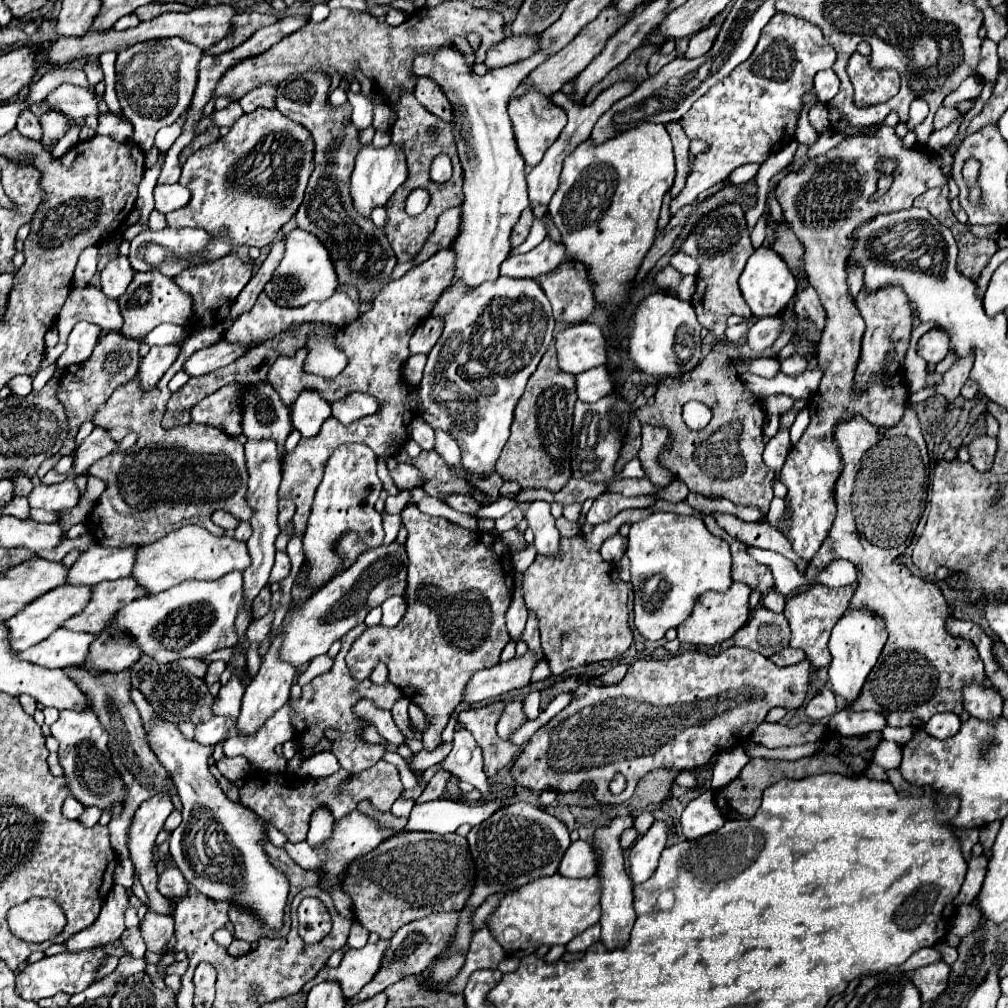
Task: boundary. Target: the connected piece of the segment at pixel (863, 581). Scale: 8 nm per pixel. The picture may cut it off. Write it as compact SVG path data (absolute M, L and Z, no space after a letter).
M906 403L902 421L896 427L880 429L872 427L862 415L852 415L852 419L840 421L834 431L836 445L840 447L840 455L844 461L844 469L840 473L840 479L836 479L836 519L832 523L832 529L828 531L828 537L824 539L820 553L806 569L806 581L814 581L818 573L830 565L836 559L846 559L858 567L858 586L854 591L850 607L860 609L868 607L880 613L886 619L888 625L888 641L882 649L882 655L874 669L870 671L858 699L850 703L846 709L850 711L876 711L886 717L888 725L894 727L906 727L912 723L912 719L920 719L926 723L932 715L940 711L952 711L960 715L964 711L964 697L962 689L968 681L978 683L982 687L988 687L990 681L984 671L984 663L978 657L978 651L972 641L964 641L958 637L952 637L944 621L950 617L950 609L944 601L942 591L926 583L918 577L914 577L906 567L902 567L896 557L904 553L904 549L910 545L916 525L924 513L926 505L926 491L928 491L928 449L924 443L924 437L920 433L920 421L916 417L916 411L912 409L912 403Z

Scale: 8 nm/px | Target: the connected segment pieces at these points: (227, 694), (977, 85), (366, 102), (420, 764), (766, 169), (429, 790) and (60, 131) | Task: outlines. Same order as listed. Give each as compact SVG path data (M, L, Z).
M234 675L234 677L230 679L230 683L220 689L218 701L216 701L214 707L212 707L214 713L216 713L216 715L230 715L230 717L240 715L242 695L244 695L244 687L240 685L238 677Z
M974 77L966 79L954 93L950 93L950 95L946 97L944 105L946 105L946 107L956 107L958 103L962 103L962 101L966 101L966 99L978 97L980 91L982 91L982 85L984 85L984 79L974 79Z
M344 79L340 81L340 87L346 89L346 93L348 93L348 103L352 105L352 123L356 125L358 131L364 131L366 127L372 125L372 103L370 103L370 99L366 99L362 93L354 95L348 87L348 81L344 81Z
M448 743L448 745L442 747L442 749L434 749L434 751L424 751L424 749L422 749L422 751L414 753L412 759L406 761L406 765L408 765L410 771L424 771L424 769L440 763L440 761L450 753L450 749L452 749L452 743Z
M790 141L786 147L782 147L778 153L772 153L758 169L754 183L758 191L768 191L772 177L776 177L782 169L786 169L794 159L794 141Z
M438 771L438 773L432 777L432 781L426 785L424 793L422 793L422 795L416 799L416 805L424 803L424 801L432 801L432 799L442 797L442 793L444 793L444 785L446 785L448 775L450 775L448 771Z
M46 111L40 117L40 125L44 131L44 139L40 139L42 147L48 147L56 141L60 141L76 123L72 123L66 115L60 115L60 111Z

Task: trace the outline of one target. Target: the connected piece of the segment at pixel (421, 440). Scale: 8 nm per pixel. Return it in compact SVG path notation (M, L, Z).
M412 419L408 425L408 437L414 439L422 449L432 449L434 447L434 433L428 423L422 423L422 419Z

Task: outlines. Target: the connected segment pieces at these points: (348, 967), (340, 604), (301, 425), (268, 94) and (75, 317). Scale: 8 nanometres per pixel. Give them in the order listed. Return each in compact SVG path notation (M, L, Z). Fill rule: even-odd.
M380 939L374 945L368 943L362 949L348 949L336 969L328 969L328 967L320 969L318 975L303 986L302 991L307 993L316 983L334 979L342 985L344 997L352 999L354 995L360 993L364 985L372 981L372 975L380 971L380 963L386 949L388 949L388 939Z
M392 541L390 545L380 545L372 551L364 551L348 569L344 569L340 575L332 577L330 583L318 589L316 595L312 595L294 613L294 617L284 627L280 627L284 631L284 643L280 649L282 659L290 661L296 667L302 667L304 663L310 663L314 657L328 653L330 645L338 641L346 631L360 625L372 607L382 605L388 597L404 595L406 569L406 547L398 541Z
M304 389L290 409L292 425L302 433L302 437L312 437L320 431L324 419L330 417L330 403L312 389Z
M262 85L262 87L256 87L254 91L246 93L242 99L240 99L240 105L244 109L244 113L250 113L254 111L256 107L274 107L274 93L276 87L274 85Z
M74 287L58 315L59 341L54 348L47 348L41 362L40 369L55 363L66 350L67 339L72 327L80 321L98 323L104 331L120 331L124 325L124 317L120 315L120 307L116 301L108 299L100 289L96 287Z

